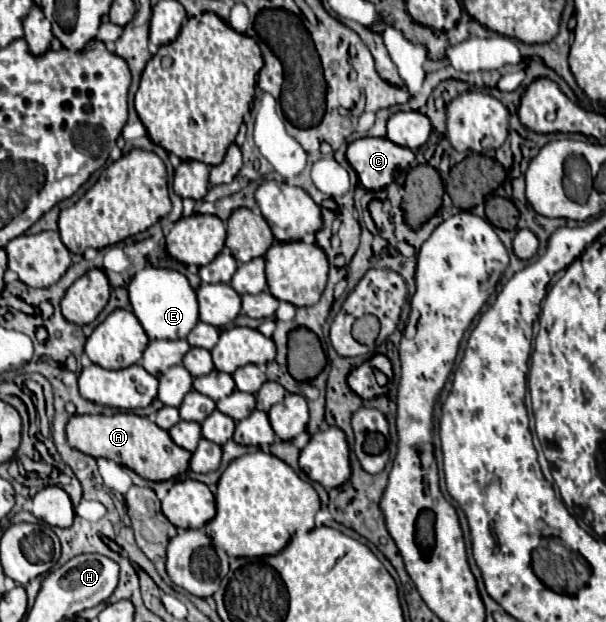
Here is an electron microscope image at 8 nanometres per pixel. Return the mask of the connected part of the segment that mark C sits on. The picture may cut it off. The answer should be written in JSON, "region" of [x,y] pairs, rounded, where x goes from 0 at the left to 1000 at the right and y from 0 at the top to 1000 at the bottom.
{"region":[[[594,222],[574,232],[571,254],[578,267],[591,277],[591,286],[604,305],[627,305],[650,293],[653,280],[670,273],[683,260],[683,244],[667,235],[653,235],[640,222]]]}

